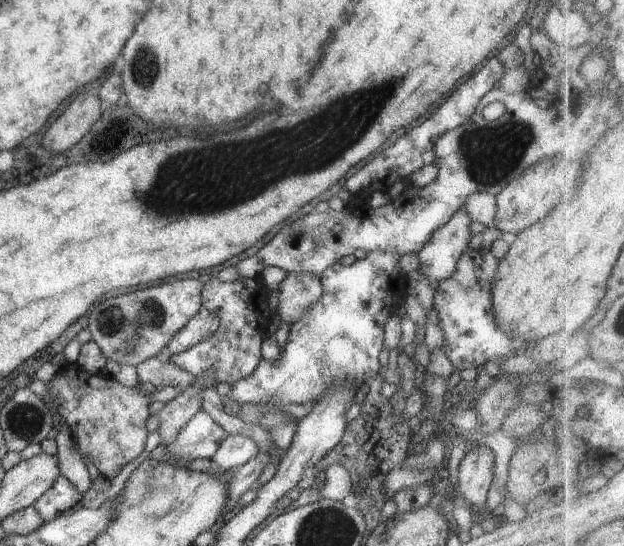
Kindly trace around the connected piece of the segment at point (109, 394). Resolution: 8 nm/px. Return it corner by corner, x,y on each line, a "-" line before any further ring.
71,364
58,370
45,385
57,413
71,432
75,450
82,454
83,459
89,457
102,476
113,479
123,466
144,452
151,401
138,386
124,386
102,373
90,376

